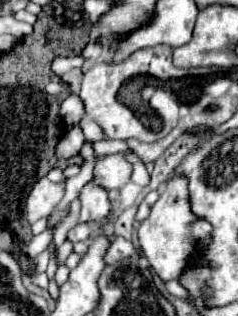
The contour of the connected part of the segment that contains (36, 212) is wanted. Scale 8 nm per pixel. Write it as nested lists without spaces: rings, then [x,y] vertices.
[[[41,178],[33,186],[33,190],[31,190],[29,198],[27,198],[27,208],[25,208],[27,210],[25,212],[27,222],[33,224],[33,222],[37,222],[41,218],[47,218],[55,210],[55,206],[61,202],[63,194],[65,194],[65,184],[63,182],[55,184],[48,178]]]

